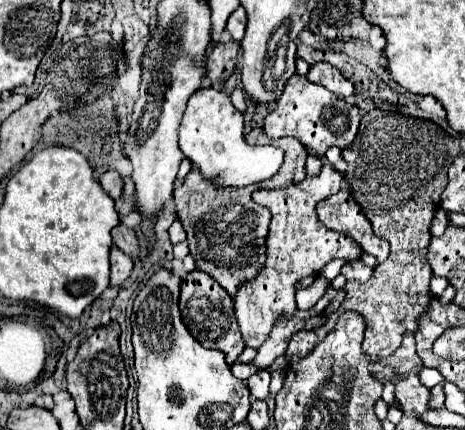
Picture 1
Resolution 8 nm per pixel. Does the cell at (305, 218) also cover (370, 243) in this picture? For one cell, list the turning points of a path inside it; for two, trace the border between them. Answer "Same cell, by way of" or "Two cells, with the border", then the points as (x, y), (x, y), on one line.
Two cells, with the border (329, 198), (317, 204), (316, 215), (319, 222), (331, 230), (350, 234), (356, 240), (356, 243), (361, 245), (364, 253)

